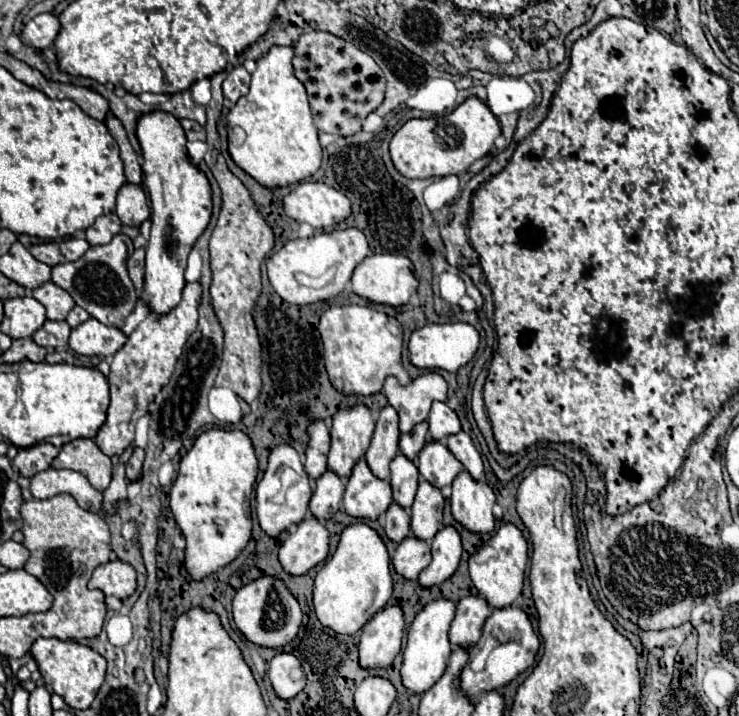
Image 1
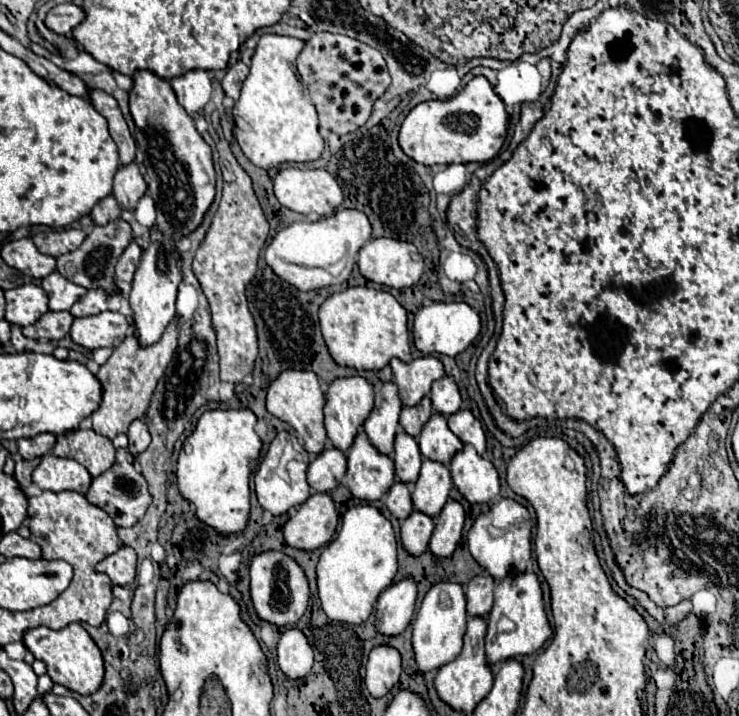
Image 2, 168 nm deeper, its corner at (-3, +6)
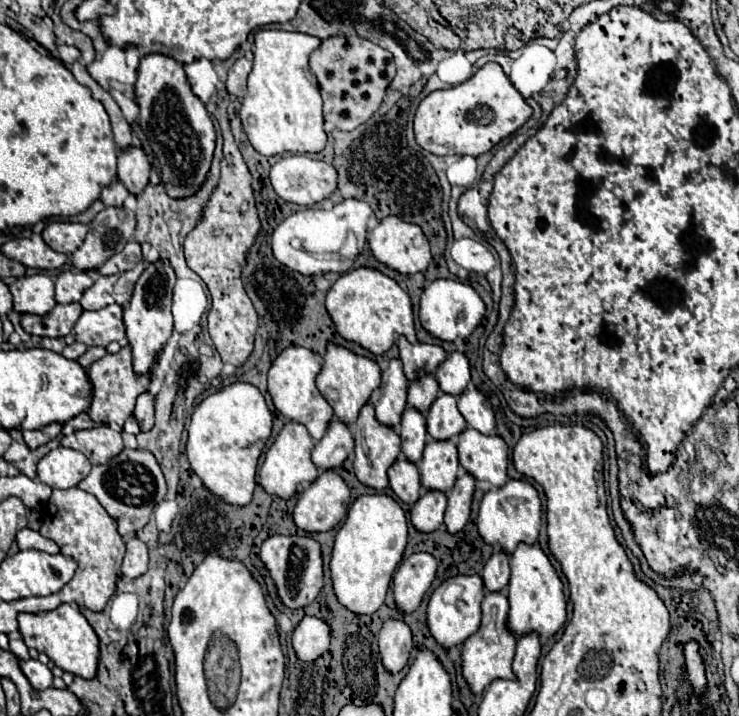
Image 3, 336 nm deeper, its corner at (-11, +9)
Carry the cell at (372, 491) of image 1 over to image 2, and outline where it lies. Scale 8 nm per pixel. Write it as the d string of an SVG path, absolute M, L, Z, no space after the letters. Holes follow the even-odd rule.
M361 430L347 452L347 474L343 486L347 486L359 500L377 502L389 492L393 482L395 472L391 458L379 454Z

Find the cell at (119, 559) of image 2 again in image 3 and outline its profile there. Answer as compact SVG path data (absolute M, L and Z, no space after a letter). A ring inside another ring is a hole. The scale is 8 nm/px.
M137 537L127 539L125 545L127 545L127 553L121 565L121 573L125 579L141 577L147 571L147 545Z

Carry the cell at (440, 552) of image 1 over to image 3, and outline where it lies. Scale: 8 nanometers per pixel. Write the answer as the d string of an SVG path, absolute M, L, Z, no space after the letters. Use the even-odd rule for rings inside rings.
M461 473L455 481L455 487L449 491L449 503L445 511L445 525L449 533L461 531L469 521L475 483L477 481L471 473Z

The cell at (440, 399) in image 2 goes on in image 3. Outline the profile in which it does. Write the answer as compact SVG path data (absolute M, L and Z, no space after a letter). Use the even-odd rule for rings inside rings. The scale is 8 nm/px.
M453 351L447 359L435 369L435 377L439 381L441 391L449 395L459 395L471 381L469 375L469 359L463 351Z

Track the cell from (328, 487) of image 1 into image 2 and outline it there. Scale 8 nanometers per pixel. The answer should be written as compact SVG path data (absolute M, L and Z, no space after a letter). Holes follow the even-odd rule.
M329 446L323 450L323 454L319 454L309 464L309 470L307 470L309 486L319 494L327 494L341 484L345 470L347 470L345 454Z

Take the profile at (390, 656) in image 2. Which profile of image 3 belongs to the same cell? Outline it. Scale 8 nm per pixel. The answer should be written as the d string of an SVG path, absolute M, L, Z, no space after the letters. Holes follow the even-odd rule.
M387 619L379 631L379 653L383 665L391 673L399 673L407 661L411 651L411 629L407 623L397 619Z

